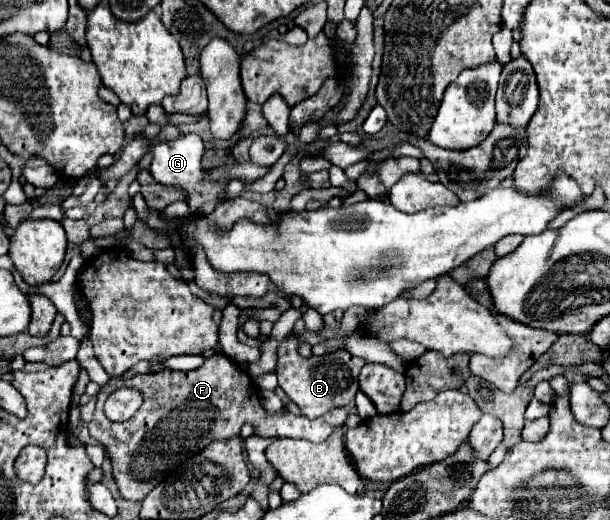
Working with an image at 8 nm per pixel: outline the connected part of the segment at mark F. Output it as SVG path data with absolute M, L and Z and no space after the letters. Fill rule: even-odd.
M213 354L201 368L191 372L163 370L159 374L137 374L133 378L111 378L97 396L95 416L89 432L109 452L113 478L121 498L141 502L171 466L181 466L199 454L213 440L227 440L239 434L243 424L253 424L257 434L271 438L305 438L309 442L325 442L335 426L343 426L349 412L345 408L309 420L291 412L269 414L259 402L259 390L251 376L243 372L225 354ZM121 386L139 386L145 396L139 412L127 422L111 422L103 414L103 404L111 392Z

